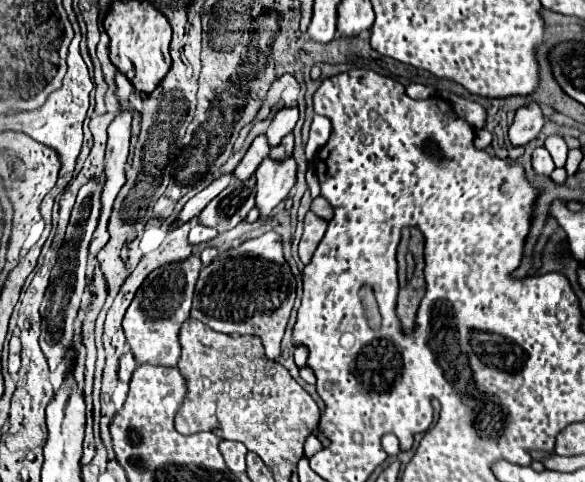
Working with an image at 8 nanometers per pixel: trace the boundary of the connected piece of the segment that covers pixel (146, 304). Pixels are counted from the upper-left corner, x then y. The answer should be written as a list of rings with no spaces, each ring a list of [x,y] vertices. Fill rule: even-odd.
[[[190,256],[184,262],[168,264],[158,270],[154,270],[138,288],[132,304],[128,306],[122,328],[126,342],[130,344],[130,350],[136,358],[136,364],[152,364],[152,366],[178,366],[180,360],[180,342],[178,342],[178,330],[184,320],[190,318],[192,298],[196,280],[200,276],[200,256]]]

